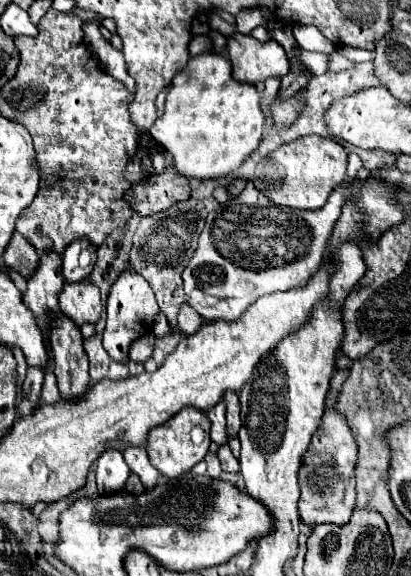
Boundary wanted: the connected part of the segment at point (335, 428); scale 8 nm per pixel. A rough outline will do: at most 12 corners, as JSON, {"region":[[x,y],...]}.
{"region":[[325,406],[299,468],[299,516],[349,522],[357,442]]}

